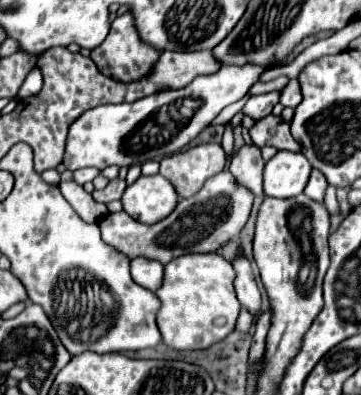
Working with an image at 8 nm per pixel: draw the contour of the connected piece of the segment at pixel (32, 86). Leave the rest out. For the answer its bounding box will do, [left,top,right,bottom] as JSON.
[18,67,43,100]

